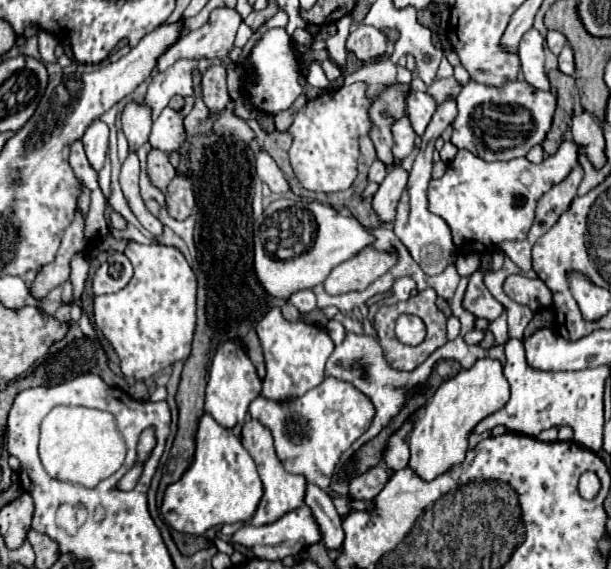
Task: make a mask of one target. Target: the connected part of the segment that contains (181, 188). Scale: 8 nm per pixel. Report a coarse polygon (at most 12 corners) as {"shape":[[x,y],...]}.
{"shape":[[176,175],[166,193],[168,215],[192,215],[196,201],[188,175]]}

